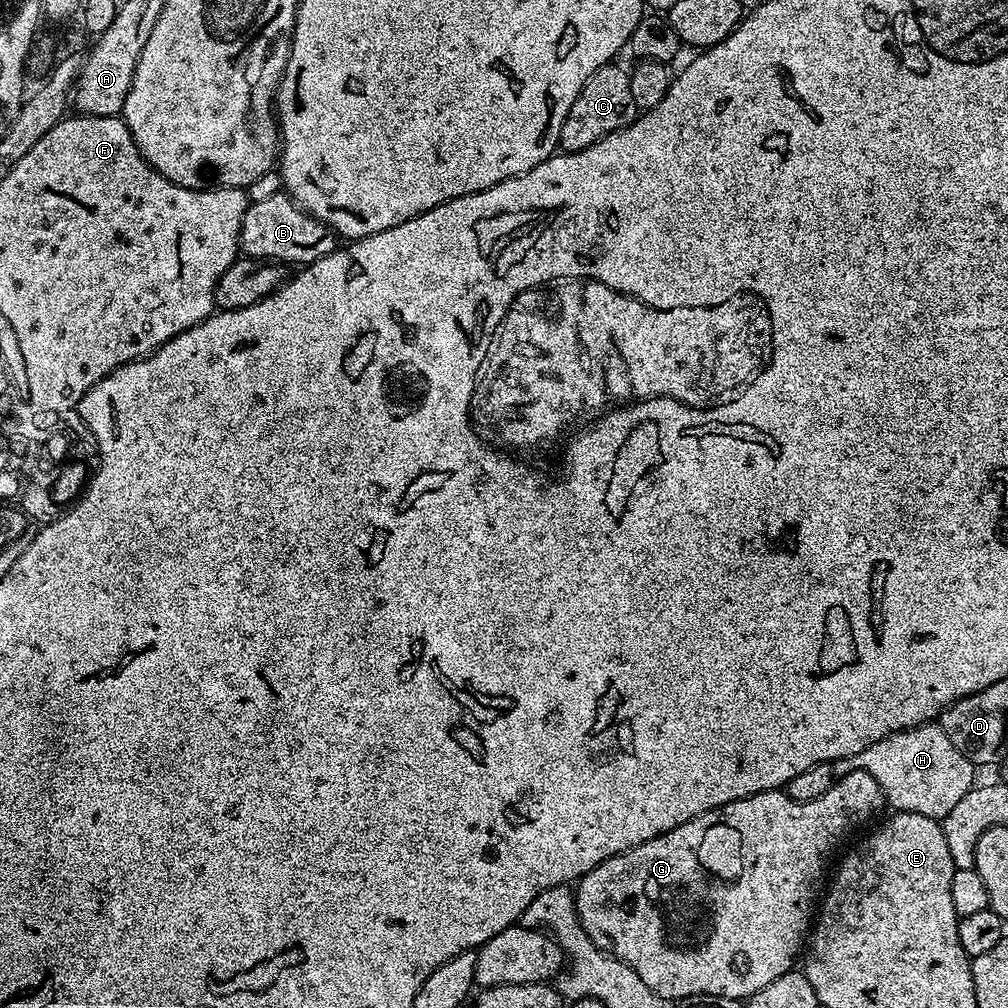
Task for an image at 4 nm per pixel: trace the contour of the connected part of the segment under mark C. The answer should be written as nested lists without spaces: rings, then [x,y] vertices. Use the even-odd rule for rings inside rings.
[[[613,62],[594,70],[578,98],[574,98],[574,106],[570,106],[570,114],[566,114],[566,122],[560,131],[559,147],[563,151],[586,150],[586,146],[594,146],[594,142],[606,138],[606,134],[614,134],[636,120],[638,109],[630,91],[630,78],[618,65]]]

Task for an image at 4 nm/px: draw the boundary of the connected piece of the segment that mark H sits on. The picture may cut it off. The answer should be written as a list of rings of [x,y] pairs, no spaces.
[[[936,722],[918,724],[907,728],[905,732],[892,732],[886,738],[882,738],[882,742],[874,742],[874,746],[866,746],[866,750],[862,750],[862,754],[854,754],[845,760],[835,761],[834,771],[837,777],[854,771],[870,774],[870,778],[874,778],[874,782],[878,782],[887,807],[890,806],[889,809],[910,814],[926,814],[926,818],[934,818],[939,821],[942,821],[944,816],[965,797],[978,780],[976,779],[977,769],[972,761],[965,758],[962,750],[955,748],[954,742],[950,742],[950,738],[946,738],[946,734]]]

